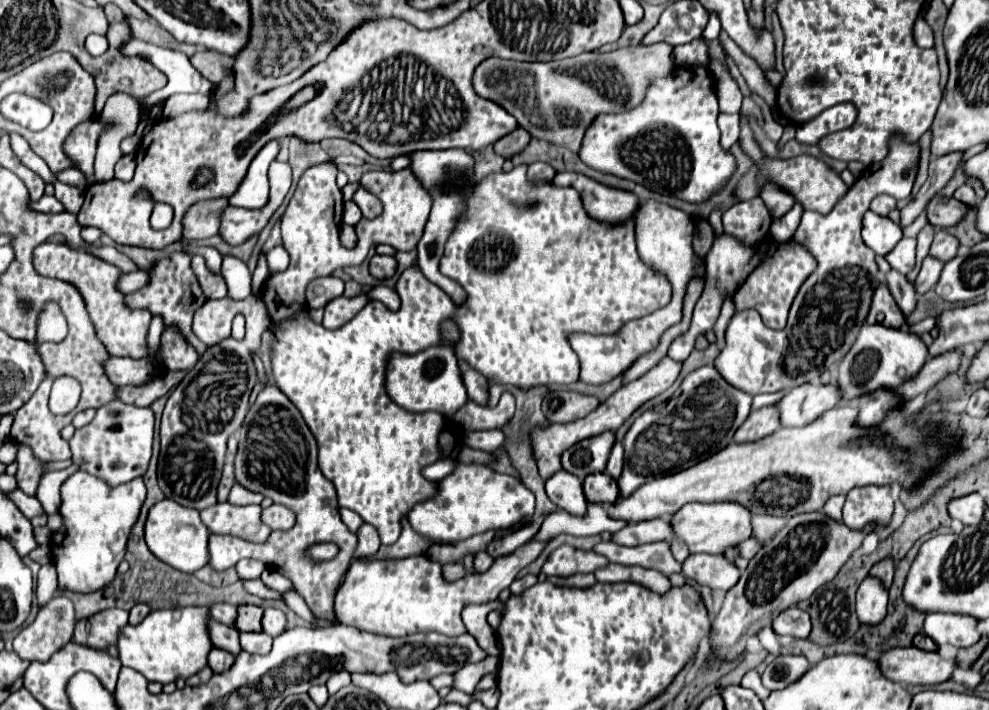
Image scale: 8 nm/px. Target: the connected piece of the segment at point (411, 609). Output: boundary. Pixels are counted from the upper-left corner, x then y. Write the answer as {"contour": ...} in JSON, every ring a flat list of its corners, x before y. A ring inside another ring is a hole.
{"contour":[[530,540,516,548,508,556,494,560,490,570,482,574,466,574,456,582,446,582,440,572,440,564,430,560,426,554,408,556,400,560,370,560,354,562,348,570,346,582,336,592,334,614,340,624,354,626,364,632,384,636,408,636,420,630,436,630,440,634,456,636,464,634,460,612,466,604,482,604,496,600,498,594,512,584,522,568,532,564,548,542]]}

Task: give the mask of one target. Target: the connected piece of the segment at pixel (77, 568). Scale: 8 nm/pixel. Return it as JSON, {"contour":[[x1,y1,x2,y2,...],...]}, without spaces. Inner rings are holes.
{"contour":[[80,470,64,482,62,502,60,502,62,528,52,534,52,558,54,558,54,566,58,570,60,590,96,592,96,590,104,588,108,582,112,582,116,568,126,554,126,542,132,532,132,526,136,524,136,520,140,516,140,508,142,508,144,500,146,500,146,486,144,486,142,478,134,478,132,482,112,488,104,480]]}

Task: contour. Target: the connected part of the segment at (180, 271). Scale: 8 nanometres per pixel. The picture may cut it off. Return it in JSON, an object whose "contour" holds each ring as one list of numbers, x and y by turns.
{"contour":[[174,252,162,260,156,260,152,264,152,268,148,270,150,278,148,278,148,284,144,286,144,290,136,290,132,294,128,294,124,298,124,304,130,308,130,310,148,310,152,316,160,316,164,320,164,328,170,328,174,326,192,346,194,350,202,356,208,346,204,342,200,342,194,332,192,332,192,316,194,312,206,304,206,296,198,284,198,278,196,274,192,272,192,266,190,266,190,260,192,256,186,254,186,252]]}

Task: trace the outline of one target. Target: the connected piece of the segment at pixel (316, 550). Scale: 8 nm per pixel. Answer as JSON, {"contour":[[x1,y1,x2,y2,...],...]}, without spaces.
{"contour":[[316,544,308,550,308,556,312,560,330,560,338,554,338,548,334,544]]}

